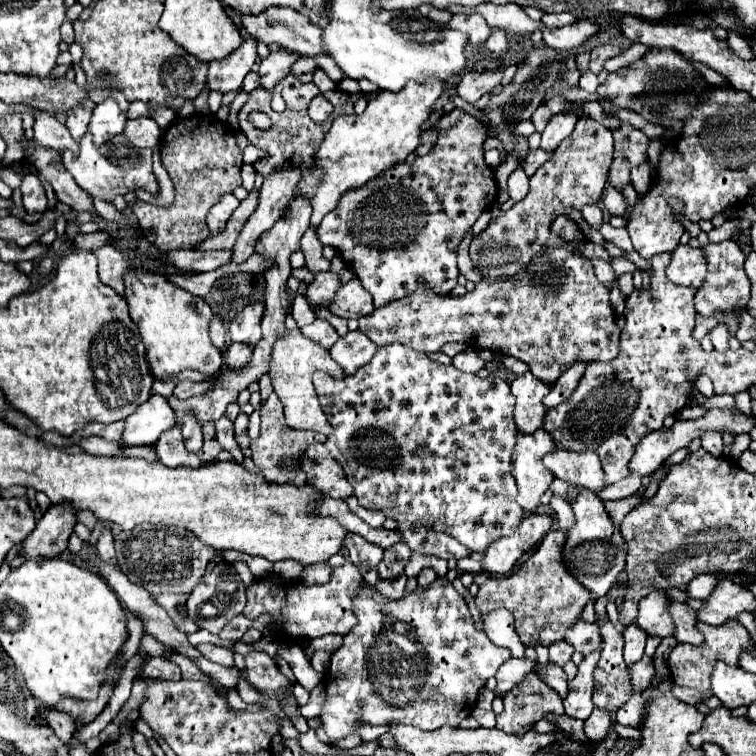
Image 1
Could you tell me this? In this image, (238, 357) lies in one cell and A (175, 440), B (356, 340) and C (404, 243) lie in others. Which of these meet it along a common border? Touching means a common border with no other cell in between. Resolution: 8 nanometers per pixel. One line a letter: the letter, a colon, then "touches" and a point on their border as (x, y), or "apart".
A: apart
B: apart
C: apart

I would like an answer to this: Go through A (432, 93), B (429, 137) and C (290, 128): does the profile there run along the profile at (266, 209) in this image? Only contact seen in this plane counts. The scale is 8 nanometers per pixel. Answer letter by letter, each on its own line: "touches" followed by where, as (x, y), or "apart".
A: touches (297, 185)
B: apart
C: touches (283, 170)

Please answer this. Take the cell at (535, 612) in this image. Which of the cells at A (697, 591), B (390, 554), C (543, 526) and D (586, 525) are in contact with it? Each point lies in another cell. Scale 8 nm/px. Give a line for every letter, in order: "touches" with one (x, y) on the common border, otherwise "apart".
A: apart
B: apart
C: touches (506, 573)
D: touches (568, 571)

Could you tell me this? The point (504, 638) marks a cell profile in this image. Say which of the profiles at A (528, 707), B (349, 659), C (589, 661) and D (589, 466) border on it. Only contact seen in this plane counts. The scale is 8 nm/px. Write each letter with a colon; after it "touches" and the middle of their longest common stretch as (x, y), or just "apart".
A: apart
B: touches (497, 645)
C: apart
D: apart

